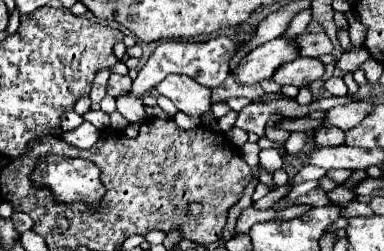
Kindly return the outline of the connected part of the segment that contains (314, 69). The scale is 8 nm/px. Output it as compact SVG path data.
M296 58L290 64L288 62L282 64L278 68L278 72L274 72L272 80L280 86L290 84L290 86L300 88L300 86L306 86L314 80L320 80L322 74L324 74L324 66L322 66L320 60L316 60L316 58Z

